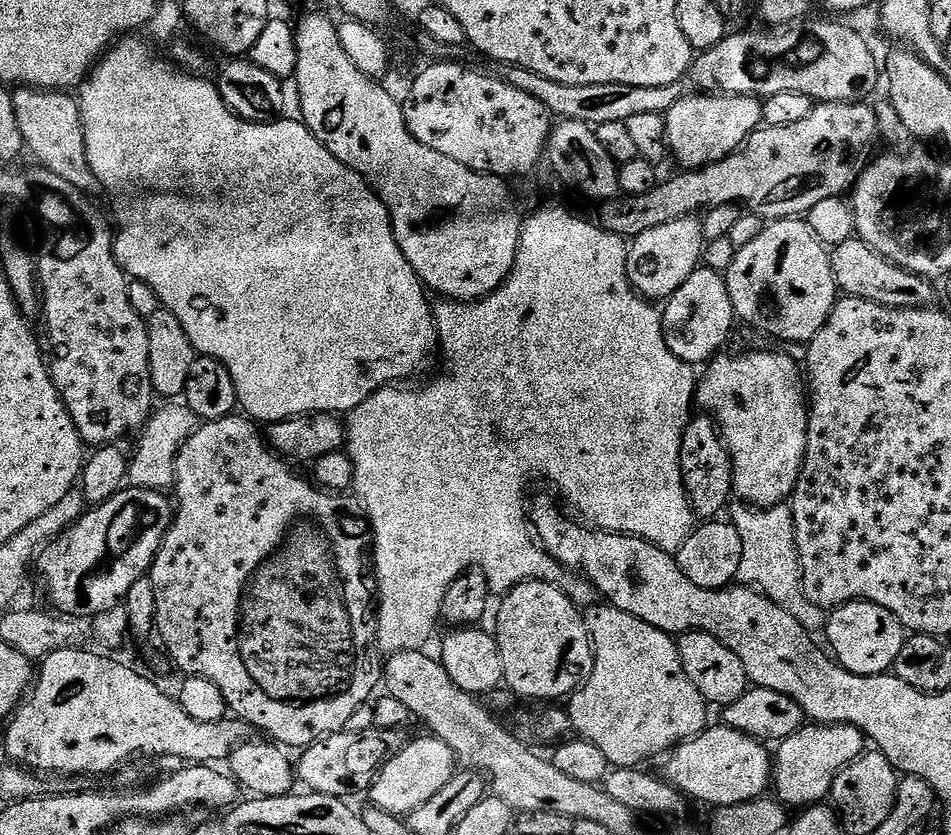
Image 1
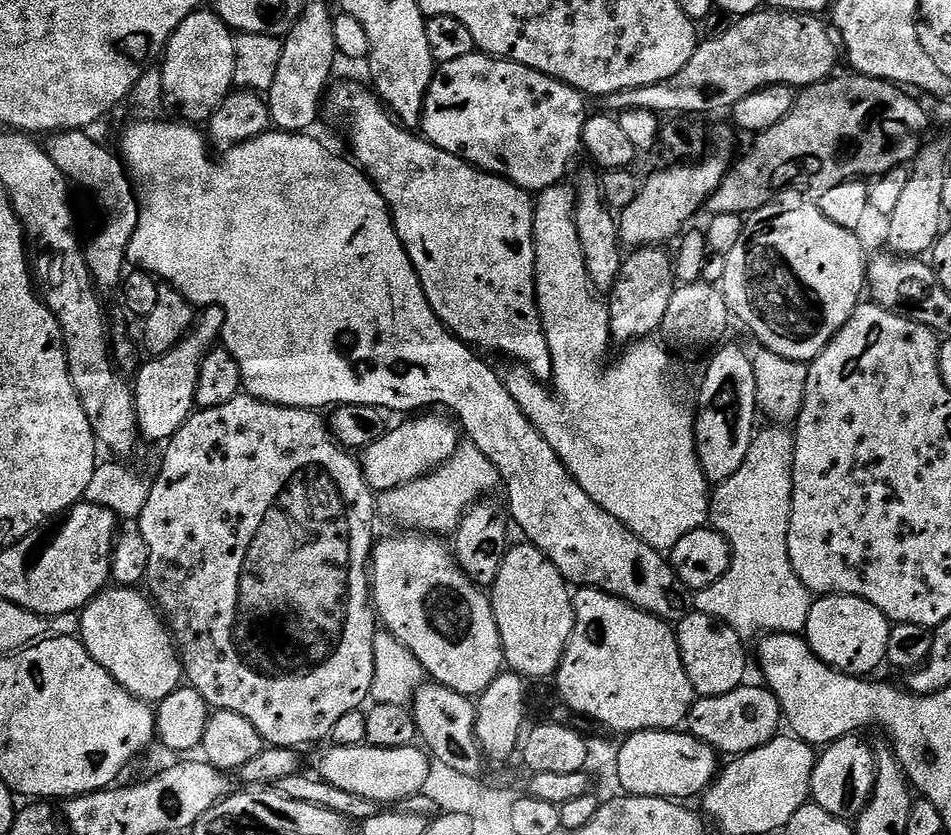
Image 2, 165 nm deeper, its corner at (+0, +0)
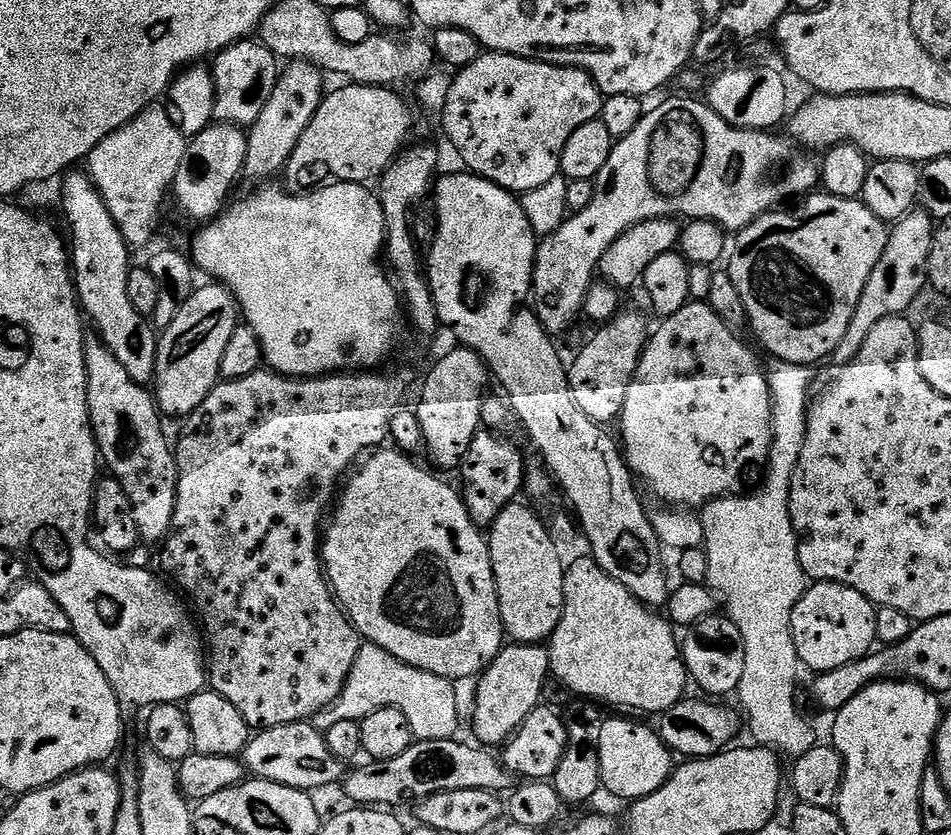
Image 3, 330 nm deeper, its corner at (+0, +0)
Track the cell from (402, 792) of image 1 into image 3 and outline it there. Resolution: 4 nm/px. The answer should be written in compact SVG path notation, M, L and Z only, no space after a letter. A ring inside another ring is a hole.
M312 722L274 726L257 731L244 747L242 759L245 769L255 779L305 790L339 785L346 772L342 761L330 754L330 746L326 746L323 731Z

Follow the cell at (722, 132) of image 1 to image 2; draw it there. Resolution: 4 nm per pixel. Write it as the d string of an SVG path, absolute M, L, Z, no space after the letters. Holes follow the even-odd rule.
M720 140L716 144L716 153L706 157L701 164L676 162L673 168L664 168L661 172L654 173L648 181L645 179L641 183L638 198L634 198L634 202L630 202L630 206L619 213L621 245L625 249L635 250L664 246L667 245L667 240L675 241L718 190L734 160L731 148L730 141Z

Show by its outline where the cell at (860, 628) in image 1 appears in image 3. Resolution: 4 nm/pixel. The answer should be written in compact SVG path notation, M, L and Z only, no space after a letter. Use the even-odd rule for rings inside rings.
M816 582L811 585L804 597L794 606L792 633L794 634L794 650L798 650L798 658L805 669L813 668L813 673L838 670L838 666L846 666L846 662L862 659L873 651L876 639L876 608L858 590L841 584L825 584Z

